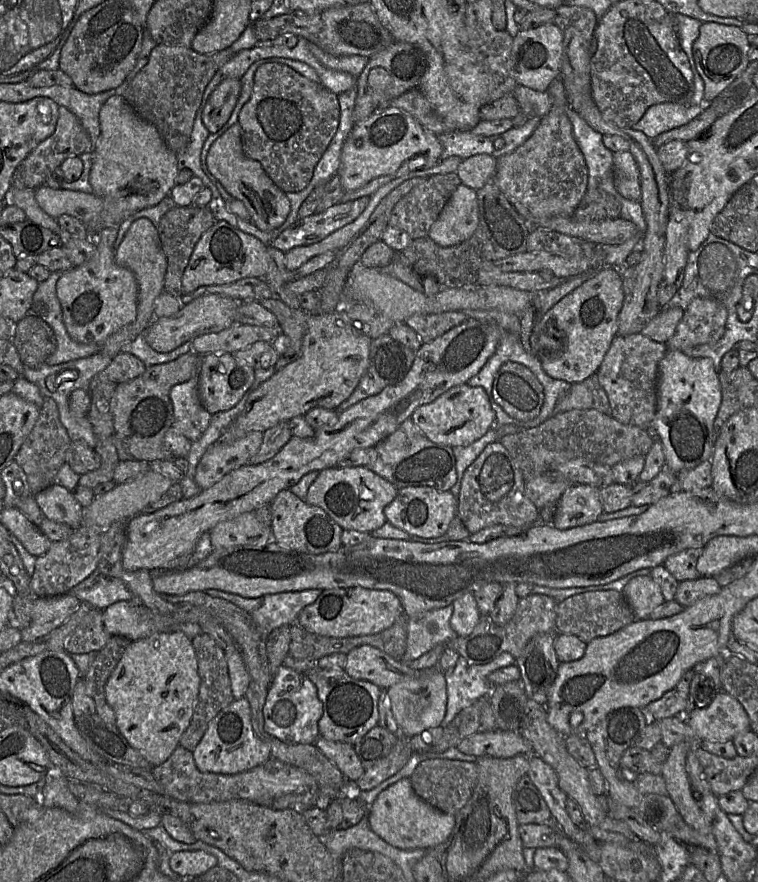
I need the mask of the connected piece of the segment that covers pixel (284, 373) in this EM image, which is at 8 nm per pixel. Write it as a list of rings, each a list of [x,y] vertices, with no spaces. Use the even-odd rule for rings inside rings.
[[[341,307],[331,313],[310,313],[300,356],[250,394],[243,411],[219,440],[232,442],[252,431],[264,432],[281,422],[304,416],[315,407],[336,409],[348,399],[365,373],[371,340],[354,329]]]

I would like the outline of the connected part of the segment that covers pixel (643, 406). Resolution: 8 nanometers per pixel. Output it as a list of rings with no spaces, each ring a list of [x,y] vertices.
[[[641,332],[616,335],[596,372],[615,419],[644,429],[649,427],[657,409],[658,365],[667,350],[665,343],[654,341]]]

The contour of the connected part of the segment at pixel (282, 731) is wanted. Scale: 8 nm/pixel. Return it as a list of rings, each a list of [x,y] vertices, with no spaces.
[[[282,664],[274,674],[263,706],[264,730],[282,742],[314,744],[323,713],[316,686],[304,675]]]

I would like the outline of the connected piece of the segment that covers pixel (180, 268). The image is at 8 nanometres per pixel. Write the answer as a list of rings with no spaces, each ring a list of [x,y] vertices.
[[[174,206],[168,210],[157,225],[162,250],[167,259],[163,290],[173,296],[182,296],[182,276],[201,236],[216,222],[207,206]]]

